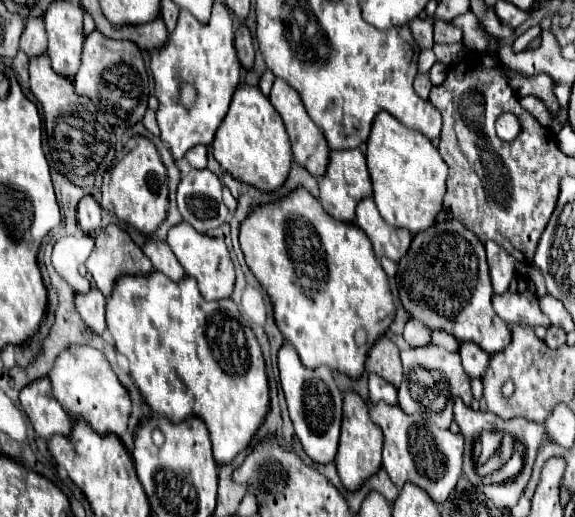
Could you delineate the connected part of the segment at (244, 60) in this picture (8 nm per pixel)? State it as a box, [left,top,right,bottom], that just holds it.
[234,24,254,70]

